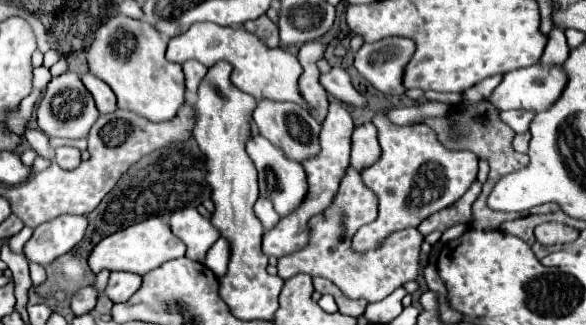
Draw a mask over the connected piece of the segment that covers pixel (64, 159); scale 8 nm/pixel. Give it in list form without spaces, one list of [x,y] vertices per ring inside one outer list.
[[[61,146],[55,150],[55,162],[63,170],[73,170],[81,164],[81,152],[77,148],[71,148],[71,146]]]

